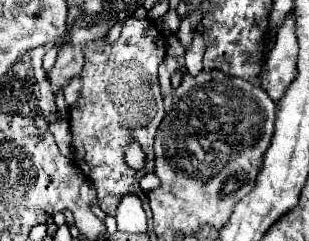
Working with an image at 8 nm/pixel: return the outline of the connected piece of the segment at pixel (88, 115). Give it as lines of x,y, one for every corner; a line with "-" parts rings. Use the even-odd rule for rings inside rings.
125,17
121,21
121,35
113,45
89,45
89,49
85,49
85,65
81,71
81,79
83,79
81,97
77,99
77,103
69,107
71,111
69,125
73,135
75,165
93,183
97,191
97,205
107,215
115,215
117,205
129,193
145,199
145,193
139,187
139,179
145,173
153,171
153,137
165,115
163,97
161,97
159,79
157,79
157,67
163,61
163,57
166,57
166,48
165,37
161,35
161,31
155,27
151,19
135,19
135,17
-
131,139
139,141
145,153
145,167
141,171
131,169
125,163
125,147

